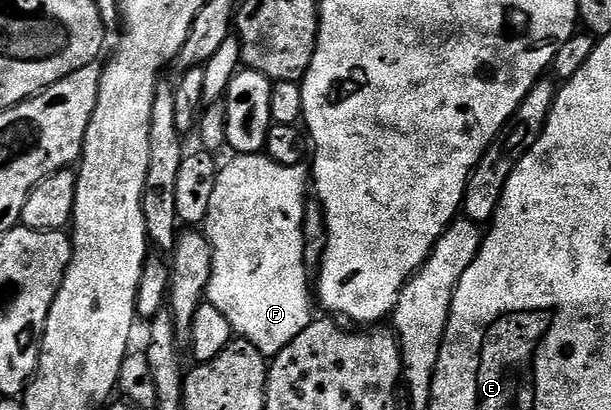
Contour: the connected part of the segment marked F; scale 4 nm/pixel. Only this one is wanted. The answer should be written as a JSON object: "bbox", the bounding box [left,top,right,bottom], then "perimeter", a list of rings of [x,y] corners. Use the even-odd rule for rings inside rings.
{"bbox":[204,154,315,358],"perimeter":[[[234,154],[231,157],[226,165],[223,163],[218,169],[215,190],[204,221],[204,235],[214,252],[205,299],[216,306],[224,318],[228,318],[241,339],[252,342],[252,346],[256,346],[263,356],[273,358],[280,354],[280,350],[284,350],[284,346],[288,346],[288,342],[292,342],[292,338],[296,338],[296,334],[309,326],[315,315],[312,284],[306,281],[308,271],[304,264],[302,233],[308,199],[308,172],[302,166],[284,166],[265,154]]]}

